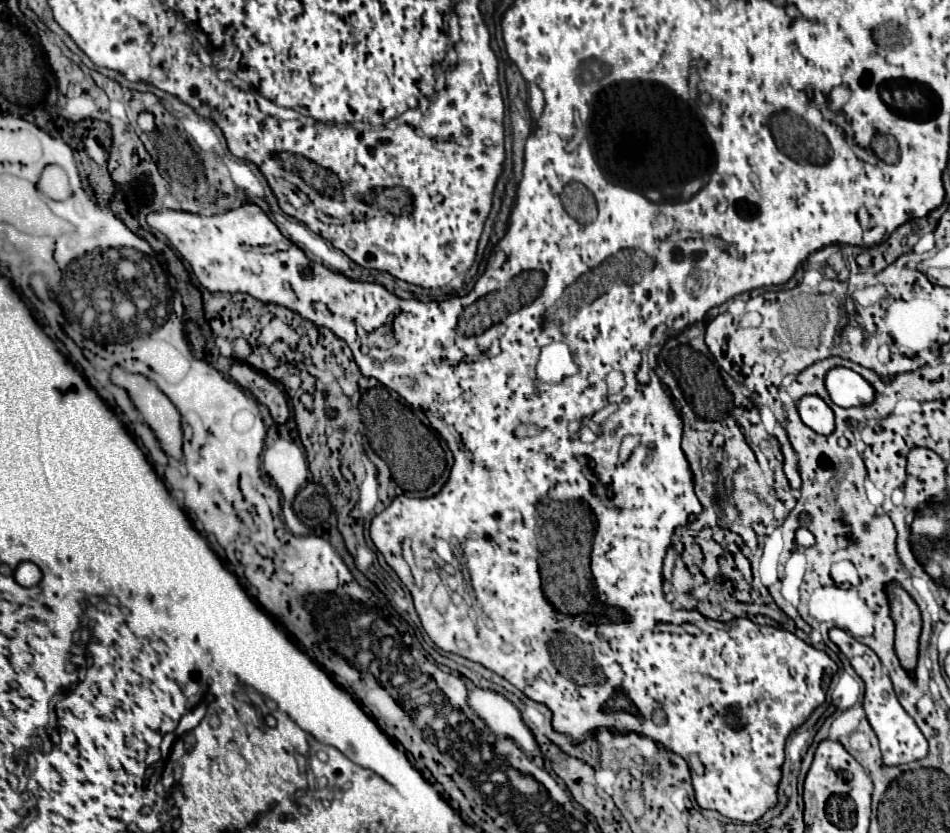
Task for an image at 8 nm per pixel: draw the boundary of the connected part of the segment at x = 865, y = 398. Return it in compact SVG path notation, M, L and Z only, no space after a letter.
M845 367L831 369L825 385L833 403L839 407L859 407L875 401L875 389L859 373Z

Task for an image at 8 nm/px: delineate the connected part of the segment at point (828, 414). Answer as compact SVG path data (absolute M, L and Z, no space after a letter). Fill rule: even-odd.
M807 395L797 403L801 421L811 427L815 433L831 435L835 429L835 415L831 407L817 395Z

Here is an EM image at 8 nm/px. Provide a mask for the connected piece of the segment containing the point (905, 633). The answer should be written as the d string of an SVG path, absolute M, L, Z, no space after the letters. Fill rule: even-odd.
M889 585L891 597L891 615L895 619L895 651L903 665L903 669L909 673L909 677L915 677L917 667L917 653L919 653L919 635L921 635L921 613L915 601L903 591L899 585Z

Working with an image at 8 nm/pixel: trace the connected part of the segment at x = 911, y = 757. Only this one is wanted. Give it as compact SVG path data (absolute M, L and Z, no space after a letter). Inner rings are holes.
M831 627L829 629L829 639L841 649L841 653L849 659L849 663L853 665L853 669L857 671L857 675L865 681L863 709L865 709L865 715L867 715L873 731L879 737L879 745L881 745L881 753L883 753L883 763L885 765L903 765L903 763L911 763L911 761L923 759L927 755L927 751L929 751L927 739L919 731L917 723L907 715L907 711L897 701L895 691L893 691L893 685L891 685L891 679L881 671L879 657L867 645L855 641L843 629Z

